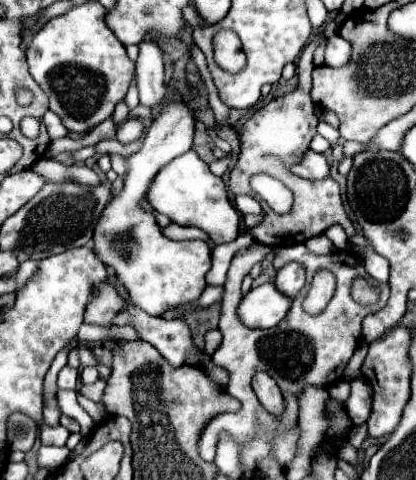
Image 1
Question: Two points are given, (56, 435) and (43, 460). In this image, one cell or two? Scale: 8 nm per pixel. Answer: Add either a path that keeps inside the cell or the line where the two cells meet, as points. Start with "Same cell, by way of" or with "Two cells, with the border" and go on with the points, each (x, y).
Two cells, with the border (38, 444), (57, 447), (62, 447), (66, 445)

